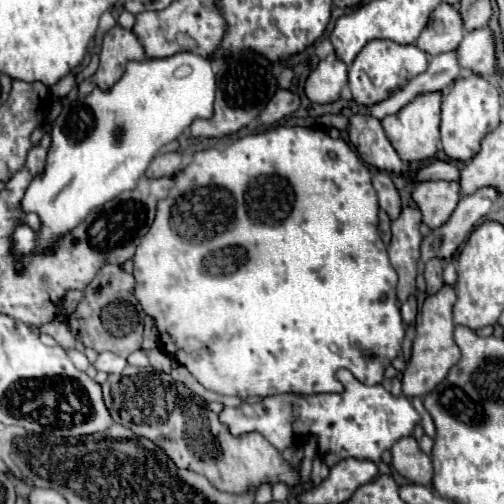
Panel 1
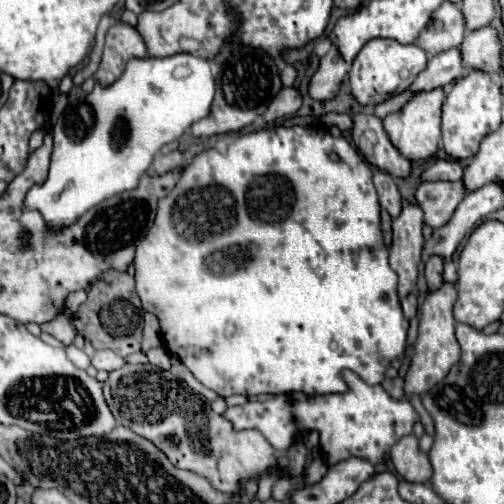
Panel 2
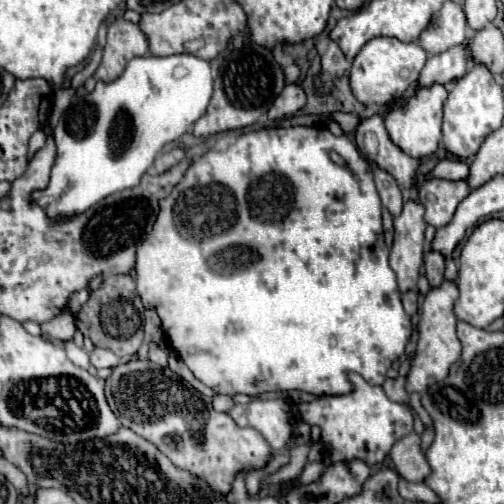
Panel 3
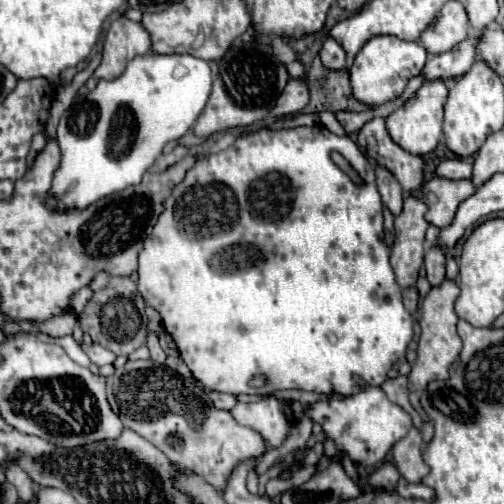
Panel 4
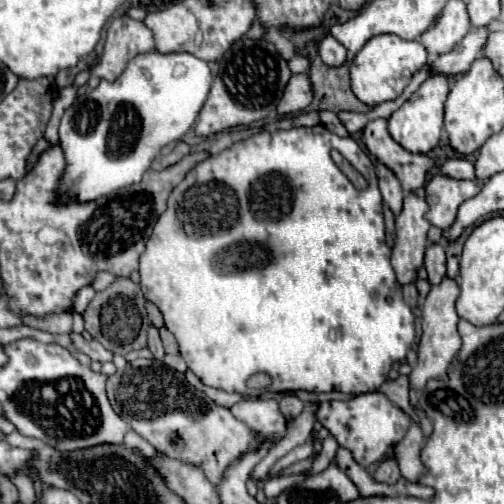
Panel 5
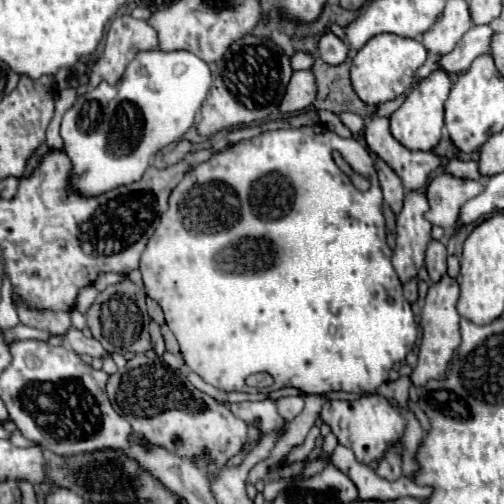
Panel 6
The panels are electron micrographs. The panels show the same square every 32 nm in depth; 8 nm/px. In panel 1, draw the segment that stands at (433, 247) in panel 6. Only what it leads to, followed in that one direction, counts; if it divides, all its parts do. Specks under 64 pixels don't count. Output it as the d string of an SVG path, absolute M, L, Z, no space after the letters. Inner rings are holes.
M430 260L426 264L424 278L426 278L426 294L428 296L436 294L444 286L444 282L442 282L442 262L440 260Z

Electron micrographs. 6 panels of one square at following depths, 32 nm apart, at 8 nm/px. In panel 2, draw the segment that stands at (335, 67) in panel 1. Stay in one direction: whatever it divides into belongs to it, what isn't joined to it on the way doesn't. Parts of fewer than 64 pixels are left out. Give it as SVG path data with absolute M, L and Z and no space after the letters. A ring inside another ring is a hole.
M332 50L320 60L318 70L312 74L310 84L308 84L308 94L312 100L332 100L338 96L346 76L348 76L350 66L342 60L342 56Z

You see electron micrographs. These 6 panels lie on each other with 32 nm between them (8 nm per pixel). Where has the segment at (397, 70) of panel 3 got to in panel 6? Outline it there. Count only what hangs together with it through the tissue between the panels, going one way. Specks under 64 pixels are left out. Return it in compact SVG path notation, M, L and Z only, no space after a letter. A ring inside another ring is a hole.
M378 34L370 38L354 56L350 76L352 86L358 98L370 106L378 106L382 102L394 100L400 96L410 84L416 70L426 62L426 48L418 40L400 38L396 34Z

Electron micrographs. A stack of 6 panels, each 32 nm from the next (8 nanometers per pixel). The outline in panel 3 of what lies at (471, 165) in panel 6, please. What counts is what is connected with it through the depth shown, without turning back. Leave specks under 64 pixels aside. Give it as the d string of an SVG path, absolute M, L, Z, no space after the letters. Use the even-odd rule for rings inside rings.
M440 160L430 172L428 178L442 180L464 180L468 176L468 164L462 160Z

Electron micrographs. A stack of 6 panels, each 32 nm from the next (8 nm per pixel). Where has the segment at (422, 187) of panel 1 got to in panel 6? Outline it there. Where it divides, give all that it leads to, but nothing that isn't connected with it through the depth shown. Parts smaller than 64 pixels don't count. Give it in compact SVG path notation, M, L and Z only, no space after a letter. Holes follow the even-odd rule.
M438 174L426 188L430 210L424 214L428 222L444 230L452 230L462 204L484 190L482 182L454 178L450 174Z

